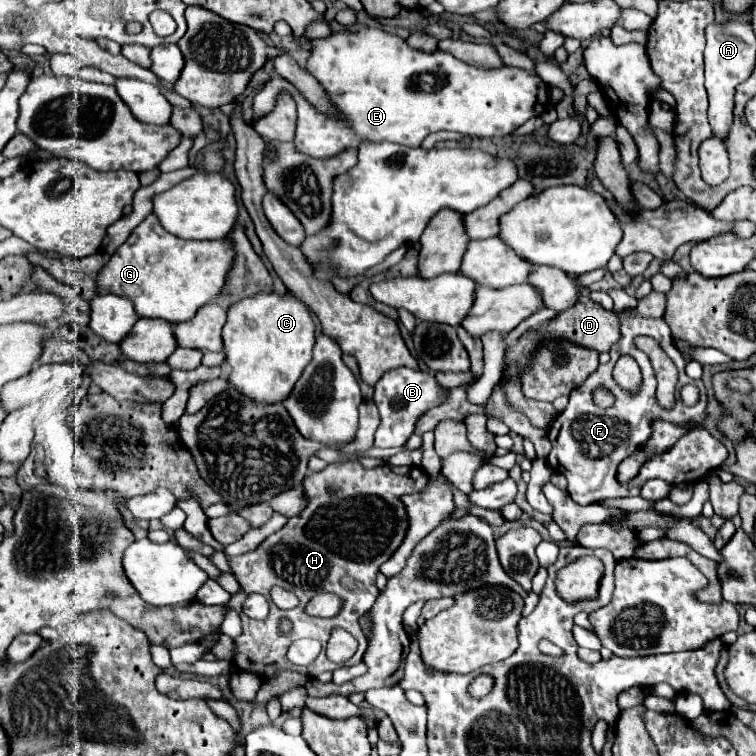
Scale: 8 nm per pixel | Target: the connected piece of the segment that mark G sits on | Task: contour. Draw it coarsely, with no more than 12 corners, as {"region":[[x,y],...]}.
{"region":[[148,214],[98,272],[140,318],[194,318],[226,282],[226,240]]}

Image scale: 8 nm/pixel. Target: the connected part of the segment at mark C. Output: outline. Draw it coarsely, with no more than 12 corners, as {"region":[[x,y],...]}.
{"region":[[292,294],[232,304],[228,382],[278,404],[312,360],[314,322]]}

